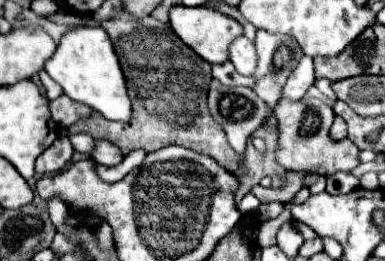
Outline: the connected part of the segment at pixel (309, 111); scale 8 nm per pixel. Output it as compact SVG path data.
M281 100L277 104L277 162L287 170L301 170L301 172L317 172L323 176L331 176L335 172L351 172L359 166L359 148L353 146L347 138L333 140L329 136L329 128L333 124L335 112L321 100Z

